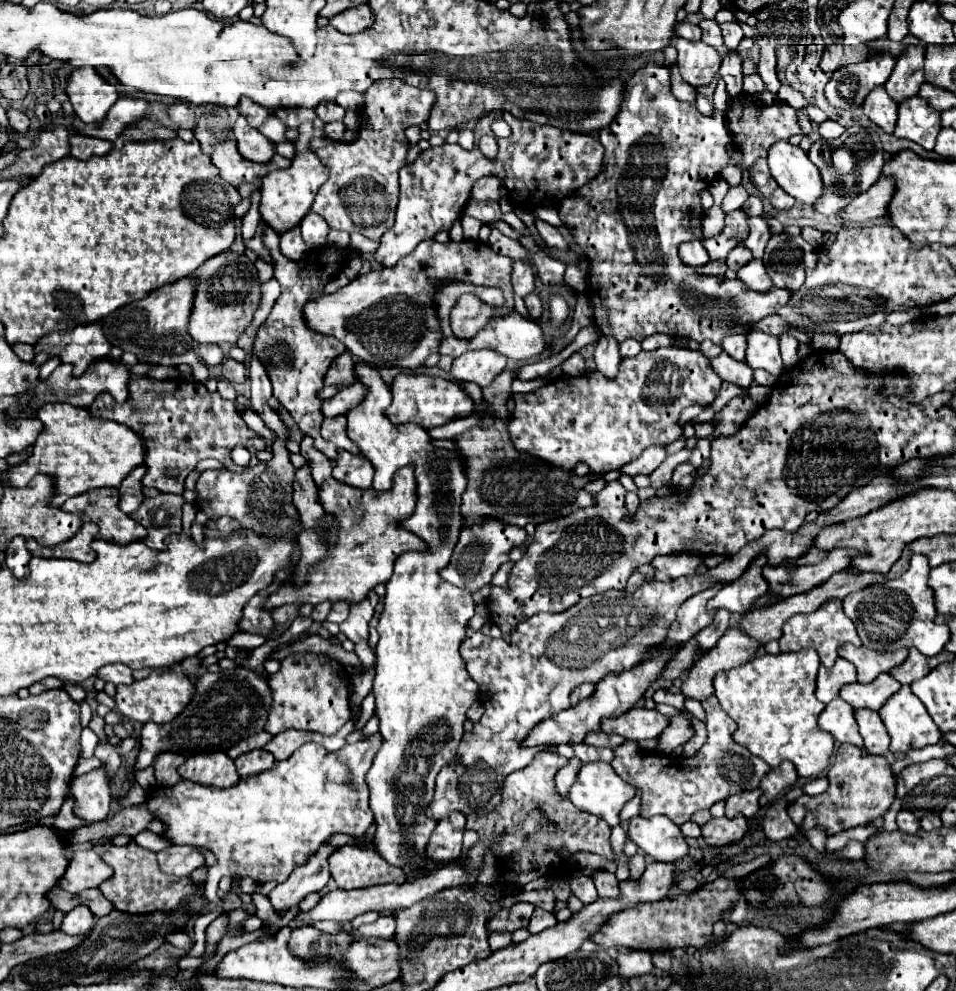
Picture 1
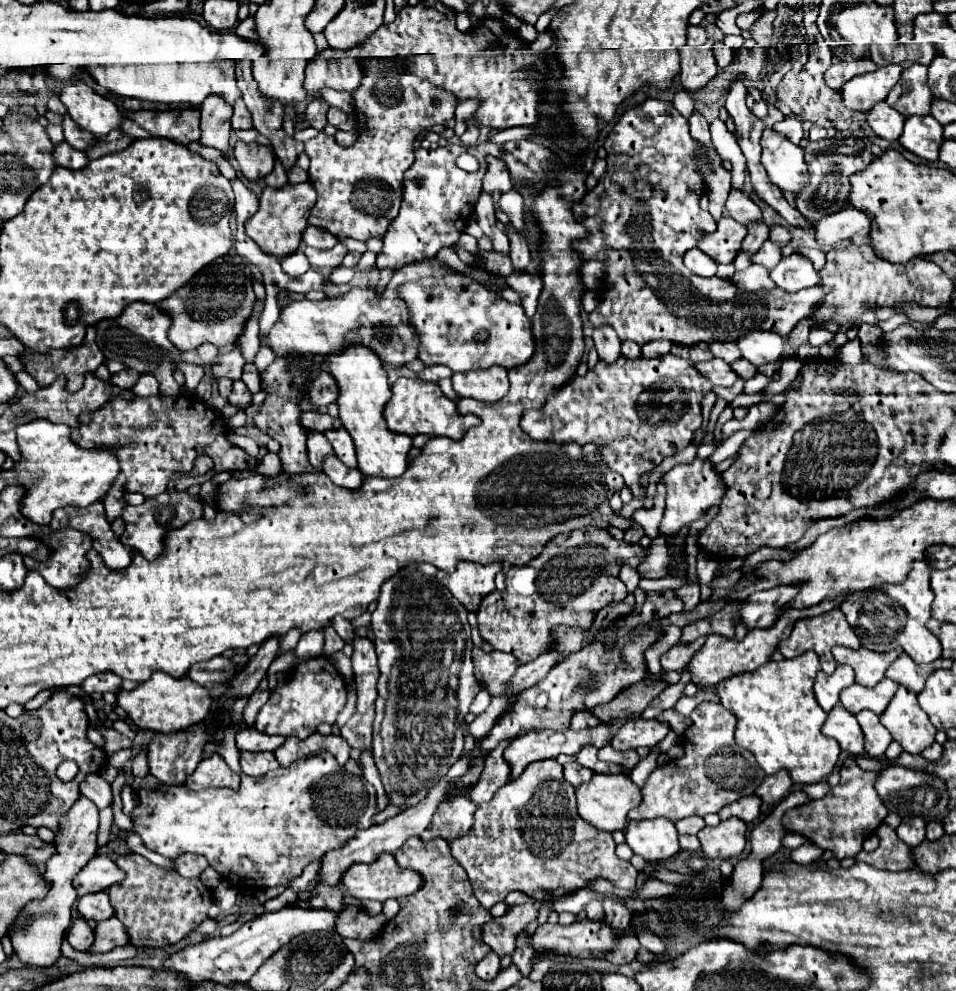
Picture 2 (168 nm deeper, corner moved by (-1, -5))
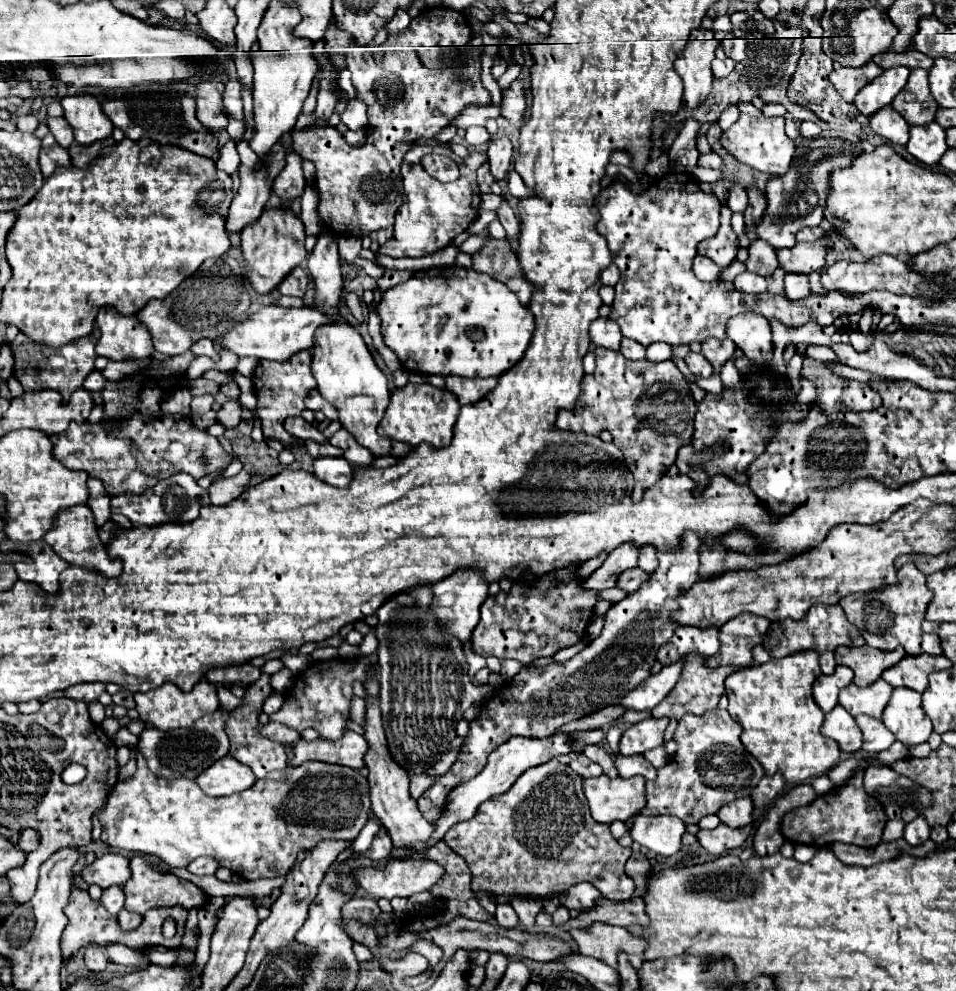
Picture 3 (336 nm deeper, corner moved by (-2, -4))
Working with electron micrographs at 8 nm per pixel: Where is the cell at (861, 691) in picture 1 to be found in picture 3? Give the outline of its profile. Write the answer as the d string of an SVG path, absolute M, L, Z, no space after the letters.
M878 679L874 685L868 685L868 687L858 687L854 683L848 685L846 689L840 691L838 703L852 717L864 713L874 719L882 719L882 711L890 701L890 695L892 695L892 687L884 679Z

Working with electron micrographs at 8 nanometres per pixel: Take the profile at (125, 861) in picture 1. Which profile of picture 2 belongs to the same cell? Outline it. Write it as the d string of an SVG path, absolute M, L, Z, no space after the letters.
M125 854L115 860L115 864L125 872L125 880L107 890L115 916L127 928L129 940L135 946L163 948L177 944L189 932L193 932L203 920L213 904L213 894L201 884L201 880L185 880L167 868L155 866L139 854Z

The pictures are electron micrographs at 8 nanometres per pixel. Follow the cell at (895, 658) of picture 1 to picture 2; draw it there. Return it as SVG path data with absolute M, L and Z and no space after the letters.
M833 646L831 652L839 664L849 664L855 670L855 682L861 686L875 686L885 676L885 670L893 664L893 660L901 654L897 650L877 654L865 648L851 650L845 646Z

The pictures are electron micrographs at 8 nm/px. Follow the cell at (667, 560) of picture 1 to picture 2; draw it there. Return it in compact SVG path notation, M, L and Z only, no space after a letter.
M660 534L651 541L647 558L637 566L641 578L665 578L669 572L665 572L665 566L669 566L669 552L667 552L666 538Z

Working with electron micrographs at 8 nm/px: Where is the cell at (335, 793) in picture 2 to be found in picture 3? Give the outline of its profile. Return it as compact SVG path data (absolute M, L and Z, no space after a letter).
M136 751L136 761L136 773L114 787L102 813L98 815L98 821L102 825L100 839L116 849L156 855L170 867L186 867L196 857L208 855L218 859L222 867L248 881L262 877L284 877L300 851L314 849L314 845L322 839L356 839L368 823L370 815L368 781L358 771L342 765L320 761L306 761L300 767L288 765L282 771L270 771L264 779L258 779L244 793L236 793L230 797L210 797L198 787L196 781L166 781L162 777L156 777L154 773L150 773L140 751Z

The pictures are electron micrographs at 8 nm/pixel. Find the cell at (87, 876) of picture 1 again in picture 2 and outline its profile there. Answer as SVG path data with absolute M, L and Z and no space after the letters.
M97 854L93 860L89 860L89 864L75 876L73 880L73 888L77 890L77 896L83 894L91 894L91 892L99 892L105 890L117 882L121 882L125 878L125 872L119 870L115 866L113 860L109 860L103 854Z

